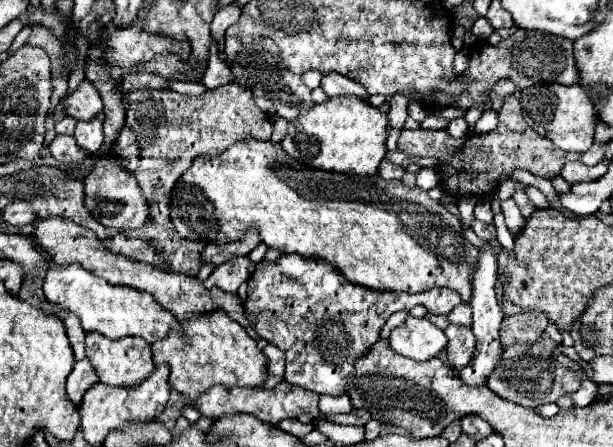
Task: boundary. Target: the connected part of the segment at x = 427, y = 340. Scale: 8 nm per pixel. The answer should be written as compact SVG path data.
M408 316L404 324L392 330L390 344L396 352L414 360L436 358L448 344L444 332L436 328L428 318Z

